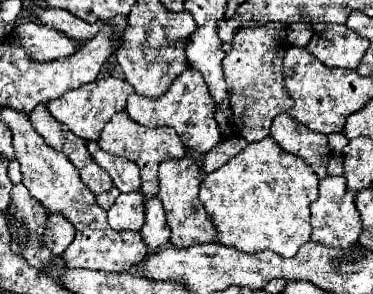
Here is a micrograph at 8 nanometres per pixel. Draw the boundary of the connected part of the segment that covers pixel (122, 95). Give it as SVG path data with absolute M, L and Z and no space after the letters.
M116 77L96 79L50 101L48 111L52 113L52 117L56 117L60 123L64 123L74 135L82 137L84 141L98 141L104 125L112 119L112 115L126 109L126 99L130 93L134 93L134 89L124 79L116 79Z

